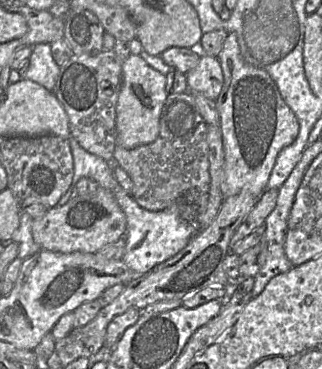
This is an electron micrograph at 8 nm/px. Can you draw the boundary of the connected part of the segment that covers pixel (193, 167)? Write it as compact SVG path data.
M191 92L167 96L160 114L159 134L154 142L133 149L116 145L112 160L129 175L133 182L132 197L148 211L169 208L188 190L209 193L207 124Z

